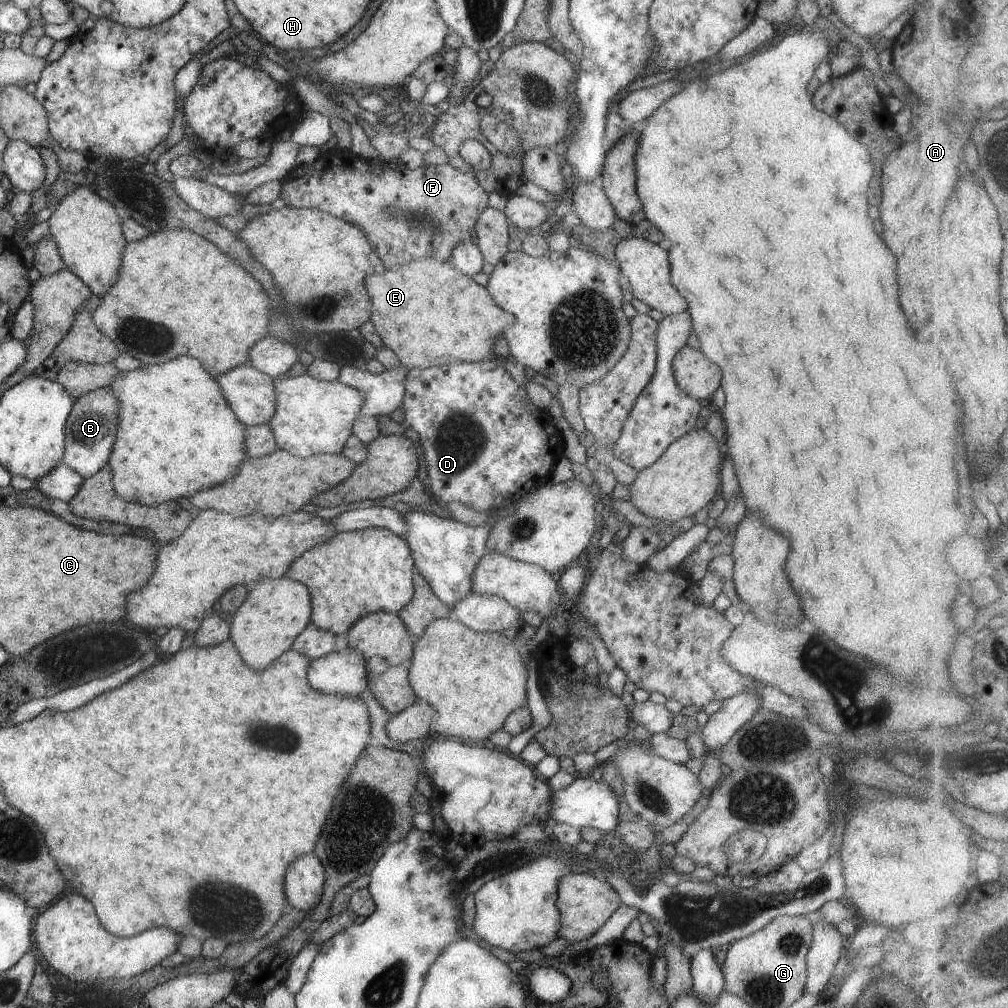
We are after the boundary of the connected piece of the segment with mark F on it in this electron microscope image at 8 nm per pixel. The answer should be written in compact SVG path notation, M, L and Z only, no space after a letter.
M327 154L323 158L316 158L311 164L295 166L280 182L281 190L278 197L286 206L319 210L359 228L369 247L381 258L386 270L399 268L401 264L419 258L447 261L457 242L472 237L472 229L479 214L488 208L488 194L481 188L474 174L471 171L456 170L448 163L438 166L421 165L409 170L396 160L383 164L375 159L347 158L346 165L333 154Z

